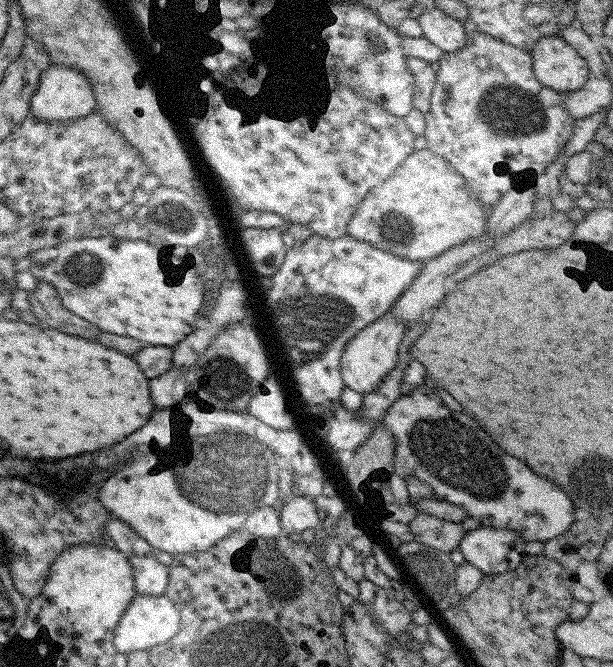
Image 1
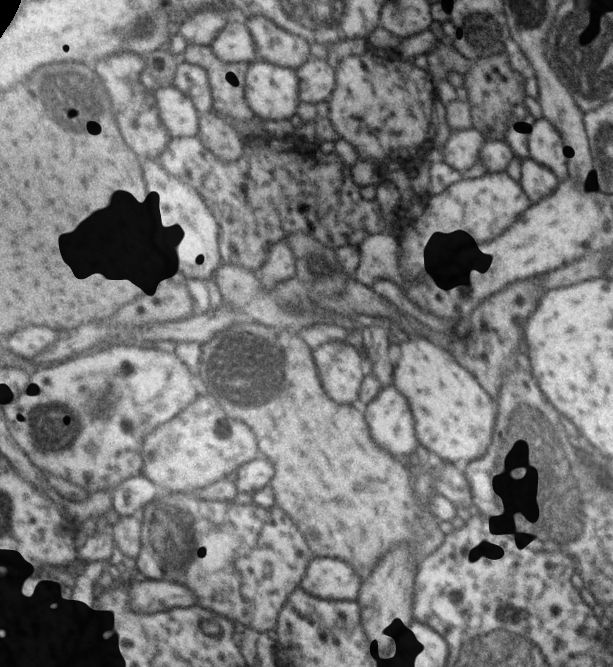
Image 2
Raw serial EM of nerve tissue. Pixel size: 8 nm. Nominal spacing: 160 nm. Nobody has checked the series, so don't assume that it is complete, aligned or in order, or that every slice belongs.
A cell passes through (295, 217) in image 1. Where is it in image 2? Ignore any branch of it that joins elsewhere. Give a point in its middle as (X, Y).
(242, 561)

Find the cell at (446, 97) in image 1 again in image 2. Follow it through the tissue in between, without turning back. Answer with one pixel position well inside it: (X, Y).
(16, 523)

